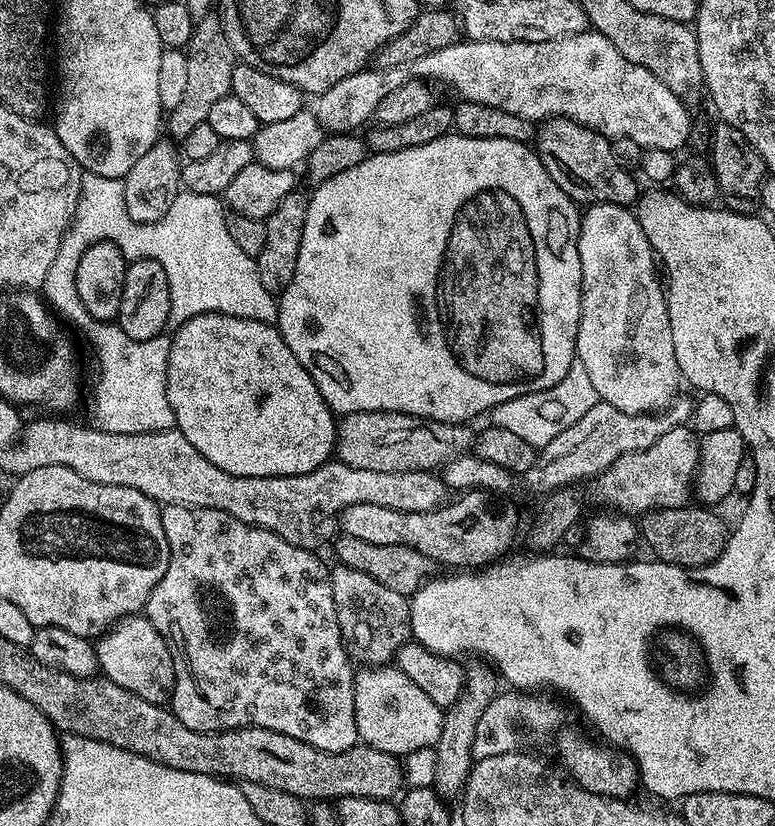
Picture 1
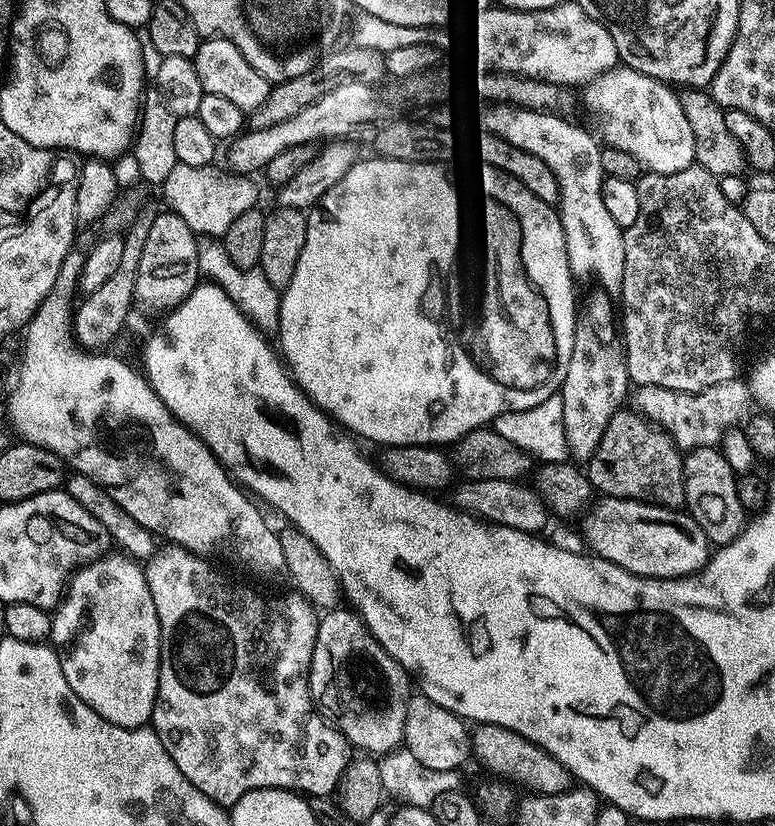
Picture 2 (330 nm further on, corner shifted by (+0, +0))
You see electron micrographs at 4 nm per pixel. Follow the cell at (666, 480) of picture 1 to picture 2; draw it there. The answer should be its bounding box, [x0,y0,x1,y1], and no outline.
[684,447,746,546]

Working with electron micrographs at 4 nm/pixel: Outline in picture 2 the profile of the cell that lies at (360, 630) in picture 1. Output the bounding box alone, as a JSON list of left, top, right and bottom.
[308,606,414,754]

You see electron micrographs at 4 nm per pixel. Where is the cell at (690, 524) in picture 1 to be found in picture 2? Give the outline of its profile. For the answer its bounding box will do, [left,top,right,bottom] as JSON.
[586,410,684,509]

